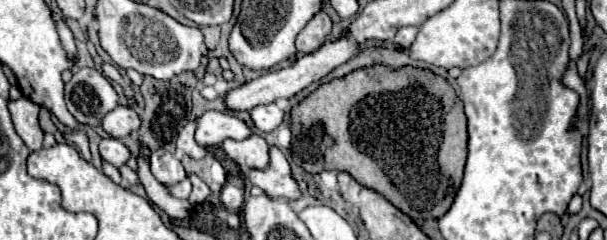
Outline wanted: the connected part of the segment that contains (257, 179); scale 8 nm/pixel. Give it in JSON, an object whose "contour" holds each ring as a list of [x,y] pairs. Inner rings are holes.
{"contour":[[[271,149],[269,167],[263,171],[251,171],[249,181],[253,185],[261,187],[269,197],[281,197],[281,199],[299,197],[299,187],[297,187],[295,179],[291,177],[289,163],[279,149]]]}

